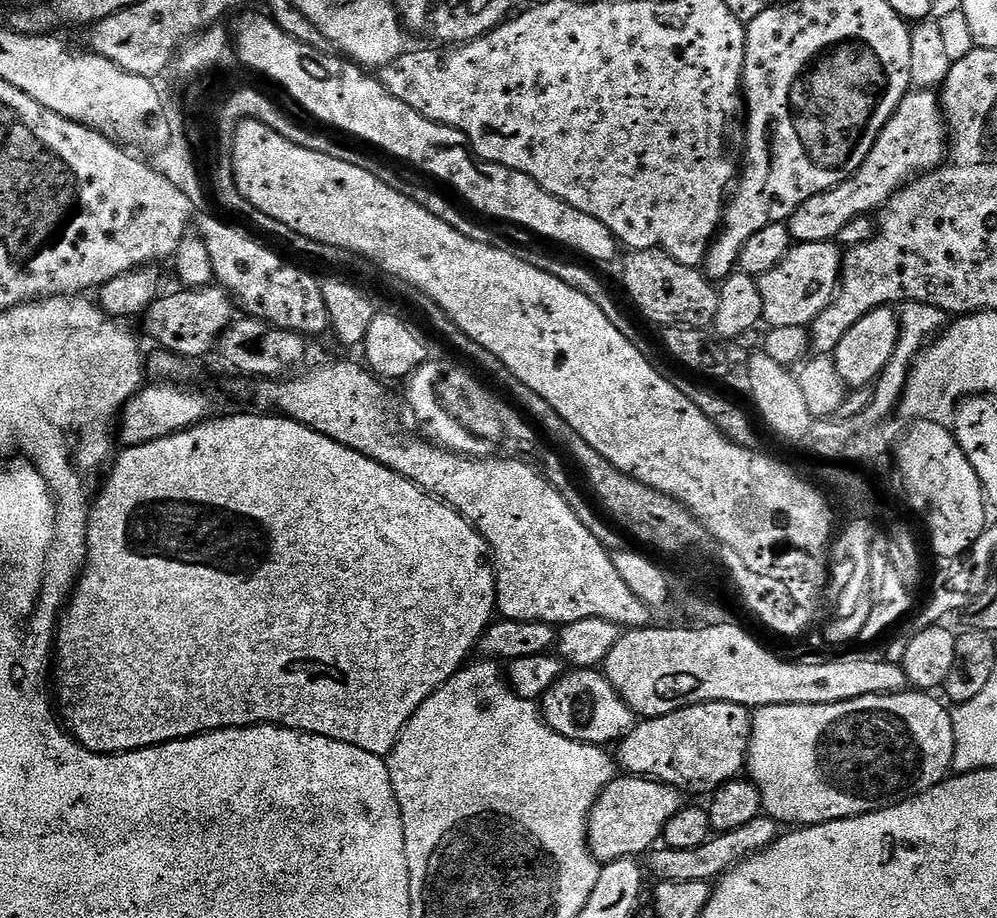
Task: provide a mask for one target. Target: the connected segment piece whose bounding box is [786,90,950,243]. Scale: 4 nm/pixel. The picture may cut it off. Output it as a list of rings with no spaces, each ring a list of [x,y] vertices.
[[[912,90],[904,97],[898,110],[886,122],[882,134],[874,142],[866,162],[848,180],[837,188],[818,194],[798,210],[786,222],[793,241],[812,243],[835,241],[838,230],[850,222],[850,218],[867,216],[884,207],[888,200],[917,176],[931,172],[945,163],[950,152],[950,133],[946,127],[944,109],[940,106],[939,95],[932,90]]]

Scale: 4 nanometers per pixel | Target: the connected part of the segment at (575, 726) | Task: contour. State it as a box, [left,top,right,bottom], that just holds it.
[538,668,638,746]

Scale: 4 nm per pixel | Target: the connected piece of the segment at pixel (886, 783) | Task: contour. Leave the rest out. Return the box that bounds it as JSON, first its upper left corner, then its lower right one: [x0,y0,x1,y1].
[746,690,954,826]

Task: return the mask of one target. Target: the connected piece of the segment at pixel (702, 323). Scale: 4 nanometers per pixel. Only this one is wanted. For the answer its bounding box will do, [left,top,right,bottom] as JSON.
[624,248,720,330]

